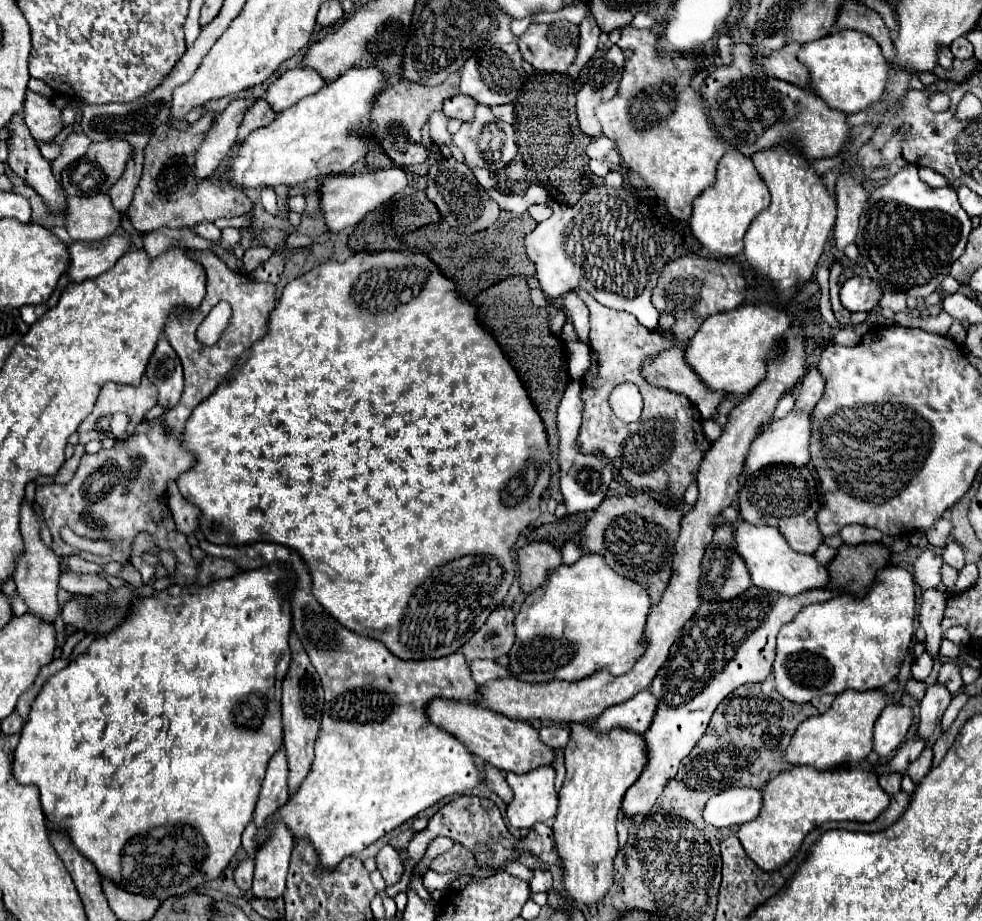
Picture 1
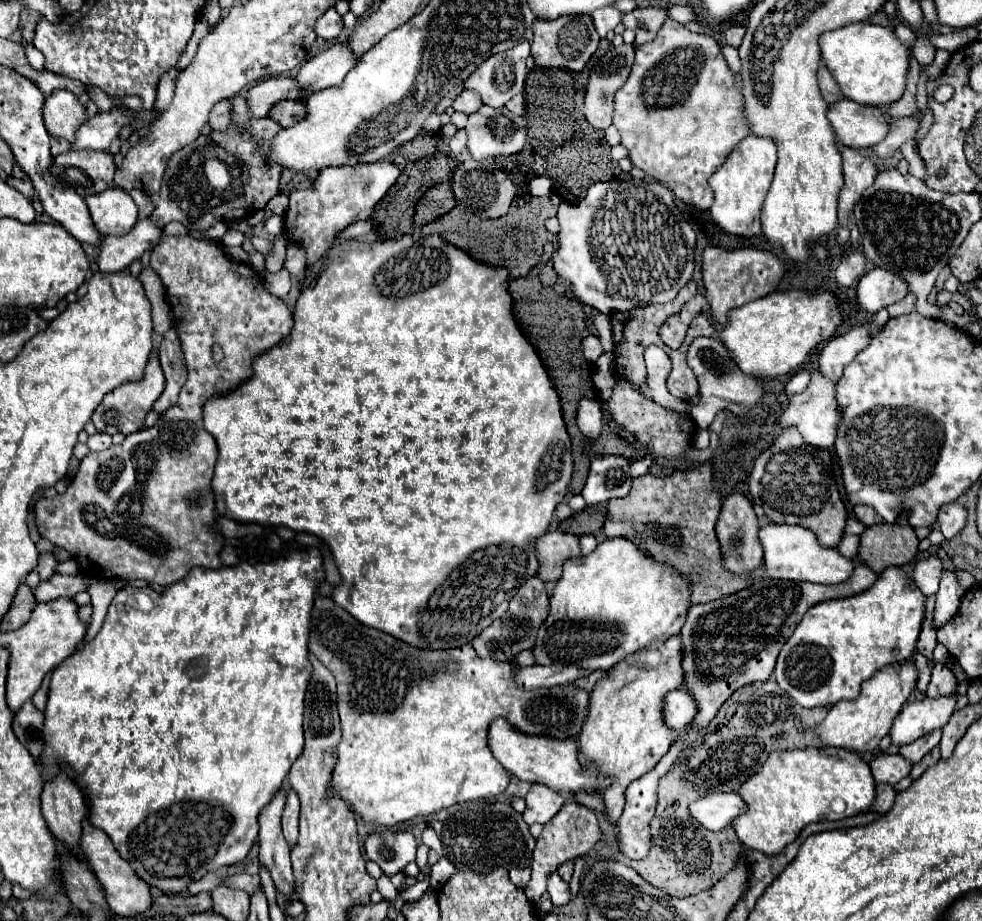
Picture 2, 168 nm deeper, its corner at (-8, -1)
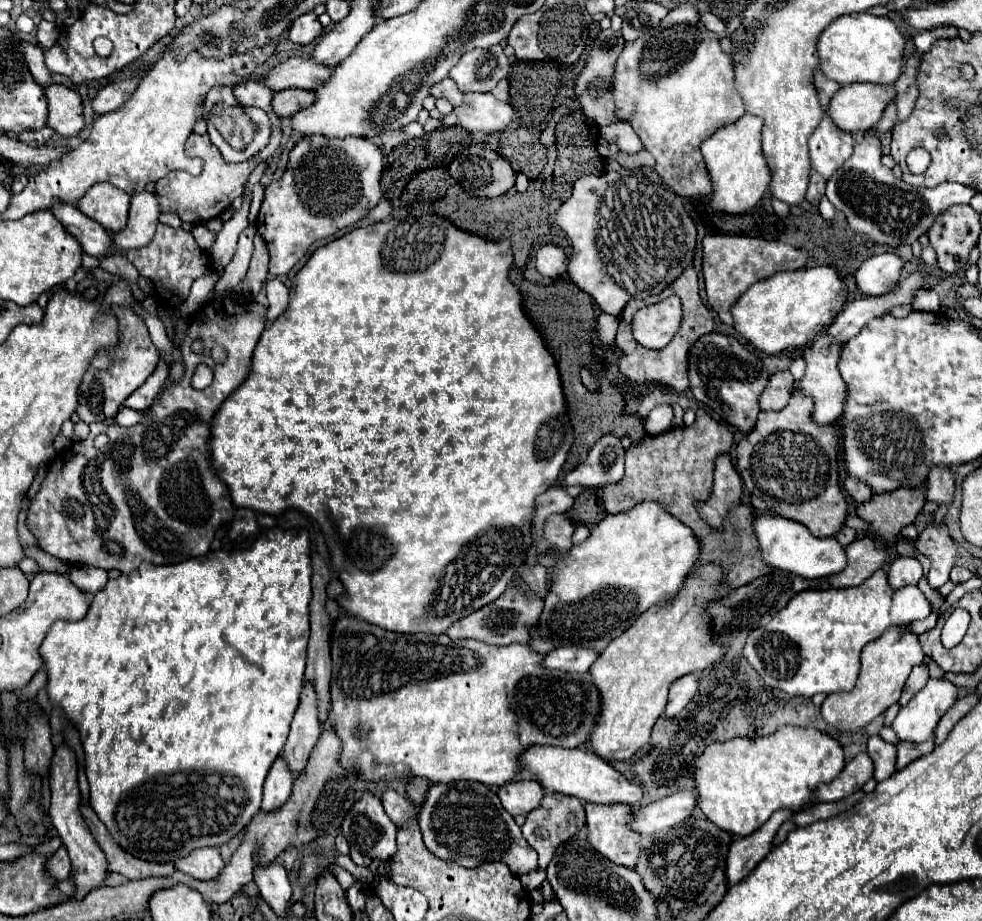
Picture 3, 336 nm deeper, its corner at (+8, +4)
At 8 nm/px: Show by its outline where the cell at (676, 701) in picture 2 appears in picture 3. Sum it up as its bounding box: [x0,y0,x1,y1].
[666,672,700,716]

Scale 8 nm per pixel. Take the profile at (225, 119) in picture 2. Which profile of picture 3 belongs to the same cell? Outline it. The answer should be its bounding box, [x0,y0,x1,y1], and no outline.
[204,86,256,162]

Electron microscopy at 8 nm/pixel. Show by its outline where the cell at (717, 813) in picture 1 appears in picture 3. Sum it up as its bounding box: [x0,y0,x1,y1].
[630,792,696,834]

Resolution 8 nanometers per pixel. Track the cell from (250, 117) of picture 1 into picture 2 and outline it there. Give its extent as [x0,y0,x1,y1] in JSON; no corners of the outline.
[270,101,304,129]

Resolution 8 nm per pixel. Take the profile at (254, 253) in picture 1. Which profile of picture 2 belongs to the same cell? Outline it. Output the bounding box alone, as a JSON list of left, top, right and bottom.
[266,235,288,273]

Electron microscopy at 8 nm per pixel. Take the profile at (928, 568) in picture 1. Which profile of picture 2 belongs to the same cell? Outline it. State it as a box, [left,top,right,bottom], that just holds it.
[912,557,944,597]

